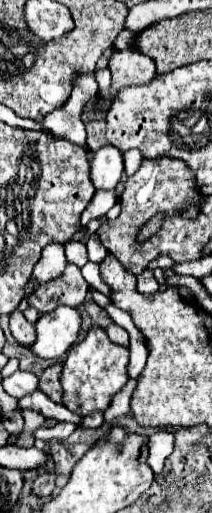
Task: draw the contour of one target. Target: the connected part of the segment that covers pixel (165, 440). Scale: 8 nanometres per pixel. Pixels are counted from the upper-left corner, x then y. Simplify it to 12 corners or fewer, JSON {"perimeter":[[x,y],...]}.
{"perimeter":[[158,430],[148,442],[148,466],[160,474],[172,454],[174,434]]}

